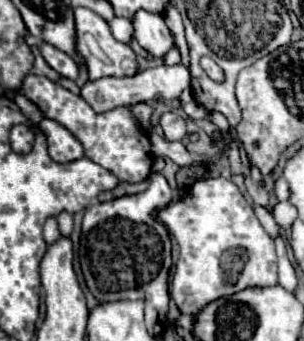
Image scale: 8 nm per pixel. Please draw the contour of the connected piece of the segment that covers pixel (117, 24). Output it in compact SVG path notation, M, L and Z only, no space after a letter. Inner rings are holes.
M115 16L115 18L109 22L109 26L111 26L113 36L115 36L119 42L131 44L131 40L133 40L133 24L131 24L129 20L123 20L123 18L117 18L117 16Z

